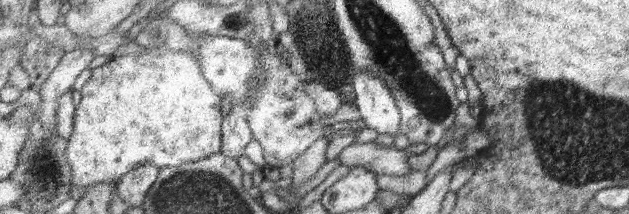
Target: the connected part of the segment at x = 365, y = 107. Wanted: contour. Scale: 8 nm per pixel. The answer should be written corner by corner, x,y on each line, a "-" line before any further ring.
370,72
355,73
355,105
361,111
367,130
396,137
400,134
402,114
387,83

